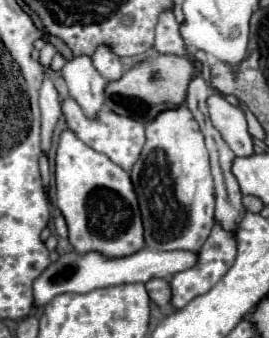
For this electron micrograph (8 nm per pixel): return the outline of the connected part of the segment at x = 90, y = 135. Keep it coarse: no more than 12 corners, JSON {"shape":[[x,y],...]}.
{"shape":[[63,100],[67,128],[85,144],[131,170],[145,144],[133,118],[101,110],[89,120]]}

